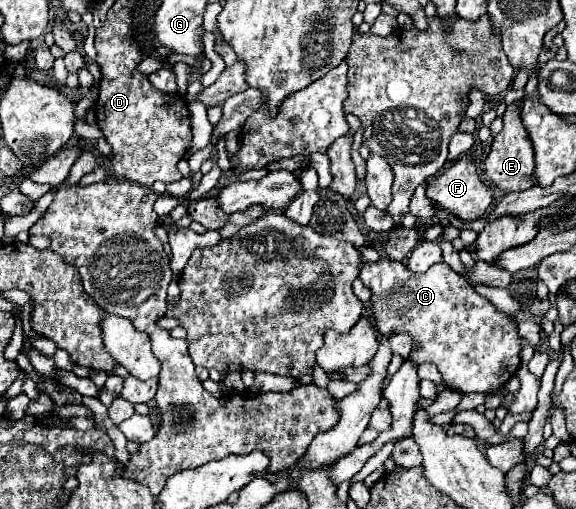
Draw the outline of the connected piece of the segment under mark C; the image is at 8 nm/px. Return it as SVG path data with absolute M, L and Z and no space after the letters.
M381 257L375 263L361 263L359 279L371 289L371 313L379 333L409 333L419 349L411 351L411 359L417 365L433 363L449 389L459 393L493 393L503 387L519 369L521 359L521 337L517 333L515 319L495 309L485 297L481 297L461 275L457 275L447 263L435 263L427 273L415 275L403 263Z

